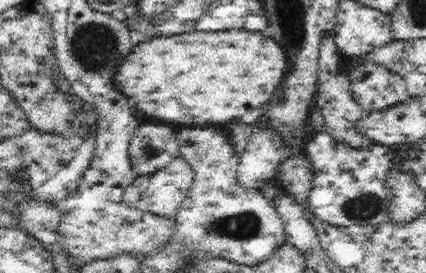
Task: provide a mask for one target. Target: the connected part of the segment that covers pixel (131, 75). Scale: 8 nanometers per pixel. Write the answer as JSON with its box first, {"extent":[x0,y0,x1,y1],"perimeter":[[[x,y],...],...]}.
{"extent":[115,29,287,125],"perimeter":[[[233,29],[233,31],[195,31],[181,33],[171,37],[157,37],[151,41],[143,41],[133,47],[129,55],[117,65],[115,71],[115,91],[124,99],[133,99],[137,109],[149,117],[165,123],[179,125],[205,125],[205,123],[223,123],[241,117],[247,109],[257,109],[265,105],[265,101],[273,95],[275,87],[281,83],[285,75],[287,63],[281,47],[271,39],[261,39],[261,45],[255,45],[255,35]]]}

